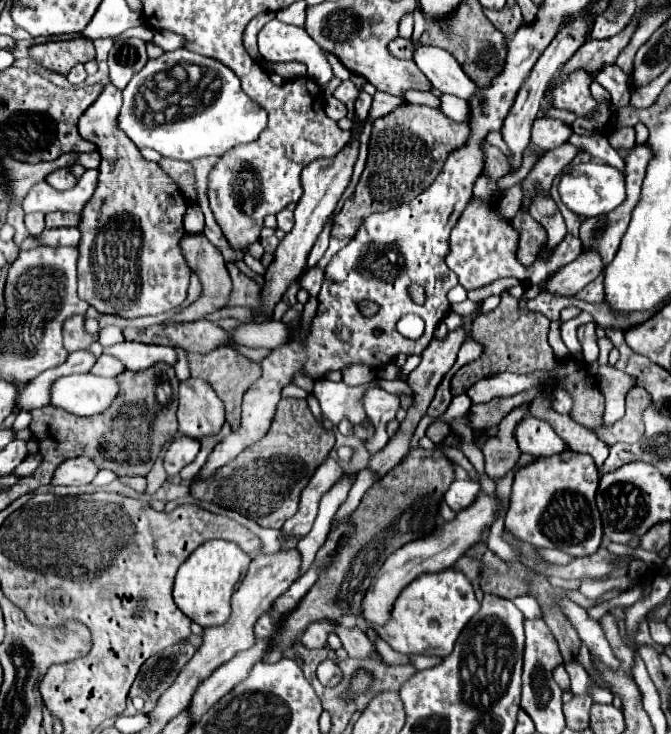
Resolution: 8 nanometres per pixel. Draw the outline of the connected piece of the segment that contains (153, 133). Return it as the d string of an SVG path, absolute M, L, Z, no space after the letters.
M179 48L149 60L145 68L131 78L123 90L123 108L117 126L135 142L137 148L153 148L165 158L189 162L201 156L221 156L237 144L255 140L267 126L267 114L243 94L239 78L227 66L219 60Z

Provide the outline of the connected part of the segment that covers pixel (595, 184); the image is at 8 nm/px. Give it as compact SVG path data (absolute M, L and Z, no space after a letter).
M581 162L573 166L559 182L559 194L561 202L571 208L579 216L599 216L607 214L619 204L623 204L625 196L625 174L609 164L597 164L597 162Z

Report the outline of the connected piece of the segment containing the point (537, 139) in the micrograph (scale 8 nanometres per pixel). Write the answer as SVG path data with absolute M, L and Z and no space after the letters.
M537 118L533 122L533 130L531 130L531 142L543 150L549 152L551 148L557 148L559 144L567 142L567 138L571 136L571 126L561 122L561 120L553 120L553 118Z

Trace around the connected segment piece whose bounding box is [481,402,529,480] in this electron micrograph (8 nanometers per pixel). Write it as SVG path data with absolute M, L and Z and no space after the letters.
M529 402L513 408L497 426L497 436L493 434L491 438L485 440L483 444L483 456L485 456L485 472L499 480L505 472L509 472L515 462L519 460L521 450L517 448L517 442L513 438L515 426L525 418L529 410Z

